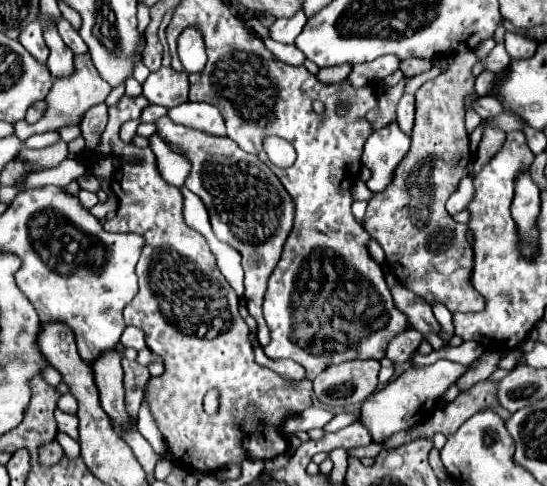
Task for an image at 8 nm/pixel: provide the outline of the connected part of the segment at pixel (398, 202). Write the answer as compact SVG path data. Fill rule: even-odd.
M470 51L450 55L448 69L416 91L416 121L410 135L410 151L398 165L398 171L394 171L392 185L368 201L364 217L364 229L382 245L386 263L398 281L428 303L444 303L452 313L484 309L482 295L470 283L472 245L466 239L468 225L456 223L444 209L470 157L464 127L464 97L474 89L476 77L470 69L476 61L476 55Z

